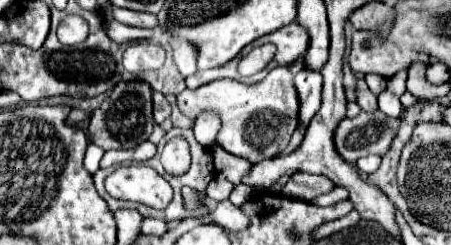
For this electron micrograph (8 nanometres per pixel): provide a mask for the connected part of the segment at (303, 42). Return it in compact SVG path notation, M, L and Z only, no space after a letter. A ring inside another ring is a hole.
M293 21L293 23L289 23L289 25L281 27L281 29L269 33L269 35L263 35L261 39L249 43L241 51L241 55L247 53L247 51L251 51L253 47L259 47L259 45L265 45L265 43L273 43L277 47L277 53L271 59L271 63L267 65L267 69L273 69L273 67L291 65L293 61L297 61L303 55L303 51L307 50L308 42L309 35L306 29L303 29L299 23Z

